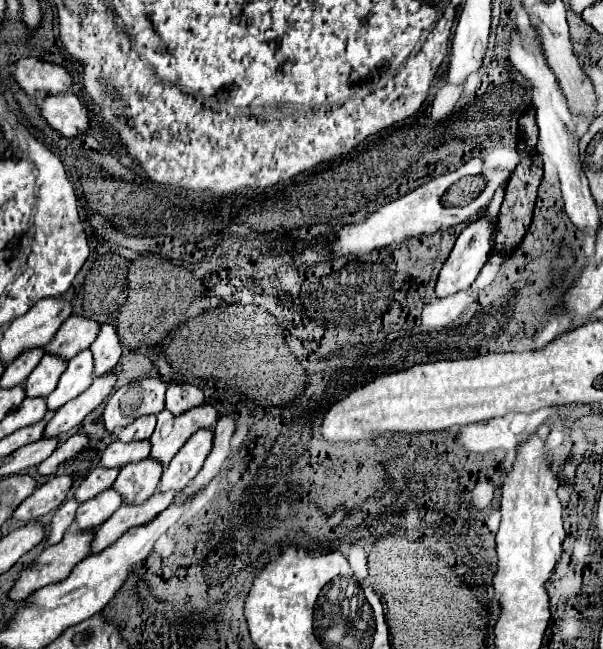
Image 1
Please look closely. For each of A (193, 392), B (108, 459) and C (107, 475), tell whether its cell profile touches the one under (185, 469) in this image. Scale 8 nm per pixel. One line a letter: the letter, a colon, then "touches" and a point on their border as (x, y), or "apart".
A: apart
B: apart
C: apart

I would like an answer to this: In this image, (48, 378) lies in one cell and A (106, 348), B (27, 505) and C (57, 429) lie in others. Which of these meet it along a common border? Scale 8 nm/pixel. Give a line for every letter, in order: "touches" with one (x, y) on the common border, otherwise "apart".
A: apart
B: apart
C: apart

